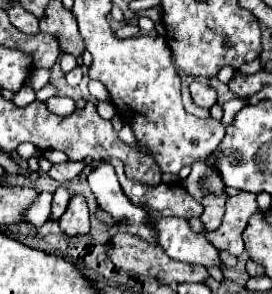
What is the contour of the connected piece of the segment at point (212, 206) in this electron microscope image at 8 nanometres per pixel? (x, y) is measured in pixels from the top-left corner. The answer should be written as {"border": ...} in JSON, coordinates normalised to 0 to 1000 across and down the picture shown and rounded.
{"border":[[[768,541],[710,561],[710,582],[673,616],[673,636],[754,711],[739,731],[746,779],[790,786],[813,765],[835,663],[827,663],[827,629],[820,629],[805,588],[790,588],[790,575],[768,561]]]}

